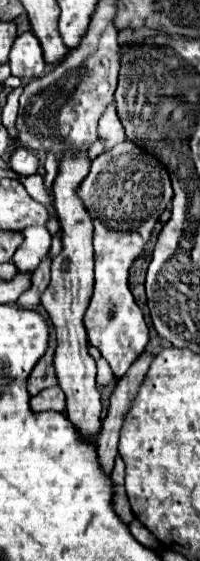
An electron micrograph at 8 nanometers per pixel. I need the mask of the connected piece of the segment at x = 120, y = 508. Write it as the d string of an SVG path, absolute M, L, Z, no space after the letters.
M113 479L113 485L115 485L115 511L123 523L129 523L133 519L133 513L123 489L123 479Z

